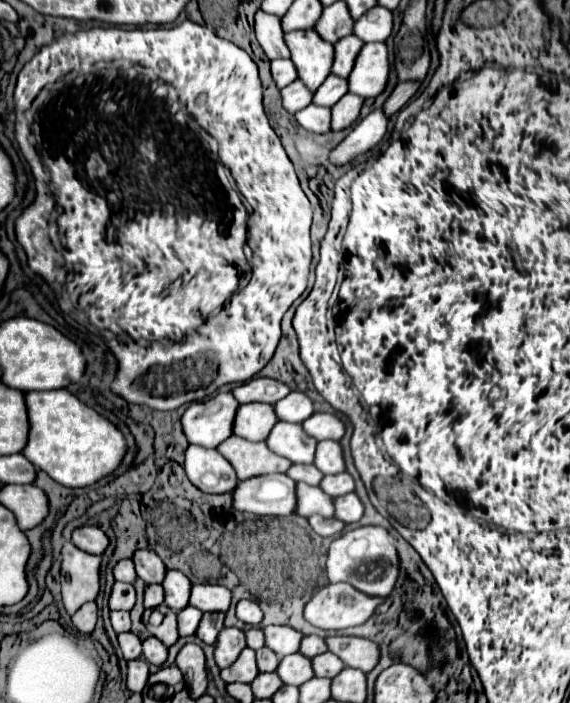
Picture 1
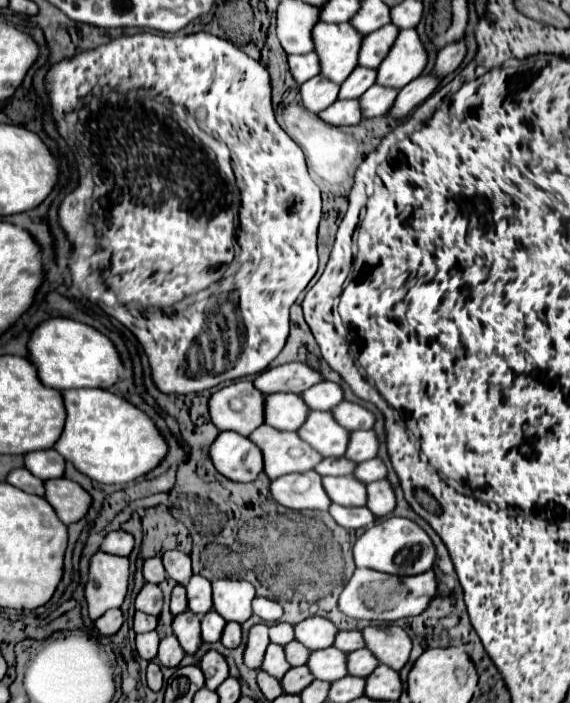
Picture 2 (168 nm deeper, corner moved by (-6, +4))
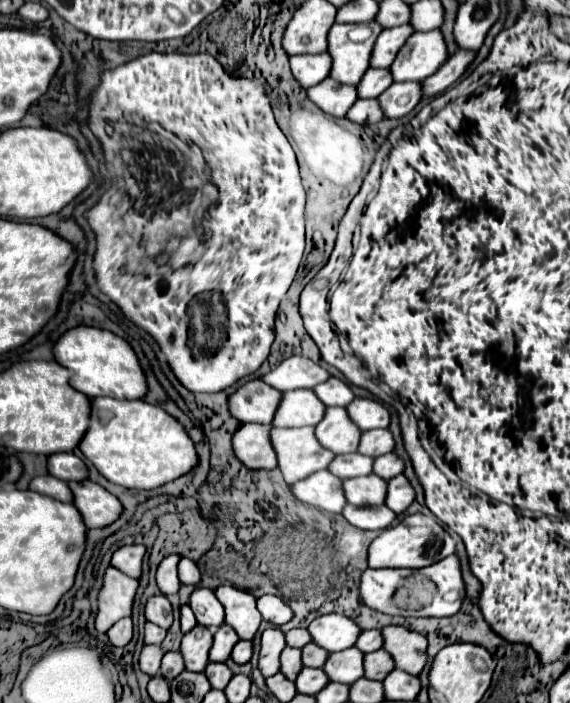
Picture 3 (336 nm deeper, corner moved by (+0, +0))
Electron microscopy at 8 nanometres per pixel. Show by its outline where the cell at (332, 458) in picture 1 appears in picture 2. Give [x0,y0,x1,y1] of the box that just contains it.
[344,430,378,462]

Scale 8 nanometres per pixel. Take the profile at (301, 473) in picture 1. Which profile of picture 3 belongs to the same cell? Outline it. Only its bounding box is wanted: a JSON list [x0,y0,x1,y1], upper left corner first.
[330,452,374,478]

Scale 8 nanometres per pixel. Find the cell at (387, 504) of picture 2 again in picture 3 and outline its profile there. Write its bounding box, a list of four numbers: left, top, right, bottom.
[386,474,416,514]

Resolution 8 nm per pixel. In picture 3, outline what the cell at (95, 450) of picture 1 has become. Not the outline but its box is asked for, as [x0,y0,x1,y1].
[80,398,200,490]

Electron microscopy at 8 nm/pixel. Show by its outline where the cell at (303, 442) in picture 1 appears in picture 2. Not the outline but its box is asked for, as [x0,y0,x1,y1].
[296,412,350,458]

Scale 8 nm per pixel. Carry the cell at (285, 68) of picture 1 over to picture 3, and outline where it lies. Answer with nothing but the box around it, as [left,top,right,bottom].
[290,54,330,88]

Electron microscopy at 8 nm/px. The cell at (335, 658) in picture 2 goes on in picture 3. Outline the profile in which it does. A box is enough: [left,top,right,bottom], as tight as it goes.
[326,648,364,684]

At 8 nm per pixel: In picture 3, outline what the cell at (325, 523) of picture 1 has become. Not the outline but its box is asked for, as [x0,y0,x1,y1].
[342,504,398,530]

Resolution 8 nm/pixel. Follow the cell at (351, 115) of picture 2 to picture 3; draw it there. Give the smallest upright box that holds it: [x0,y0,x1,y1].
[346,100,386,124]

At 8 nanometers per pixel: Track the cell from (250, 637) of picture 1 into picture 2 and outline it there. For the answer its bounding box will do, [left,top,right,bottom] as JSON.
[270,622,294,644]

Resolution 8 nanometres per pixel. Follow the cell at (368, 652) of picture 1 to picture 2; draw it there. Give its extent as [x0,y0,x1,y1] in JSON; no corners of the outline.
[362,626,412,670]

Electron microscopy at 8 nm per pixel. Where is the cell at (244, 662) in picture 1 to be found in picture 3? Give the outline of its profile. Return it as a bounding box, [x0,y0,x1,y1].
[280,648,302,680]

